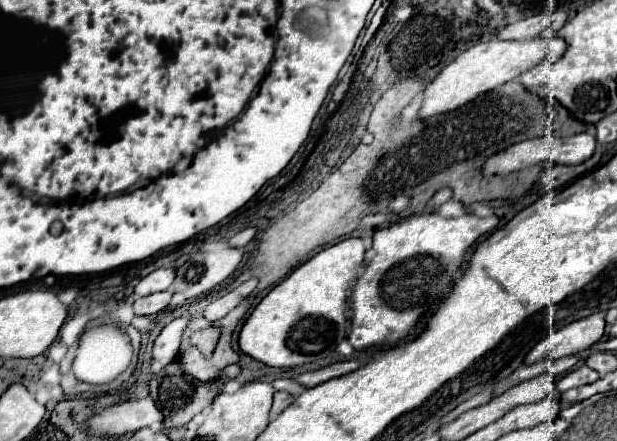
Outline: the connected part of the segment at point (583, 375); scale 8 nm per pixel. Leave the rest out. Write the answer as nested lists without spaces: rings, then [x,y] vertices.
[[[578,363],[572,371],[568,371],[568,373],[564,375],[564,379],[560,379],[560,383],[558,383],[558,391],[564,393],[564,391],[570,389],[570,387],[586,385],[586,383],[594,383],[598,377],[600,377],[600,375],[598,375],[594,369],[590,369],[590,367],[584,365],[584,363]]]

